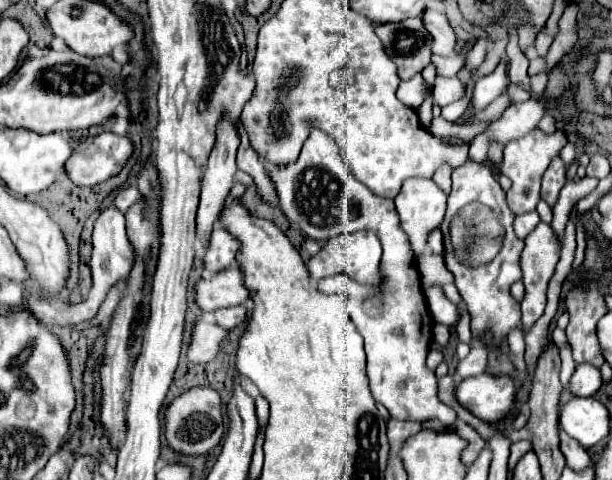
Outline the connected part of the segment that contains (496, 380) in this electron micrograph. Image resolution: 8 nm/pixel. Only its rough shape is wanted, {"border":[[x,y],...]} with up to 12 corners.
{"border":[[509,375],[457,385],[457,401],[487,423],[503,421],[517,397]]}

